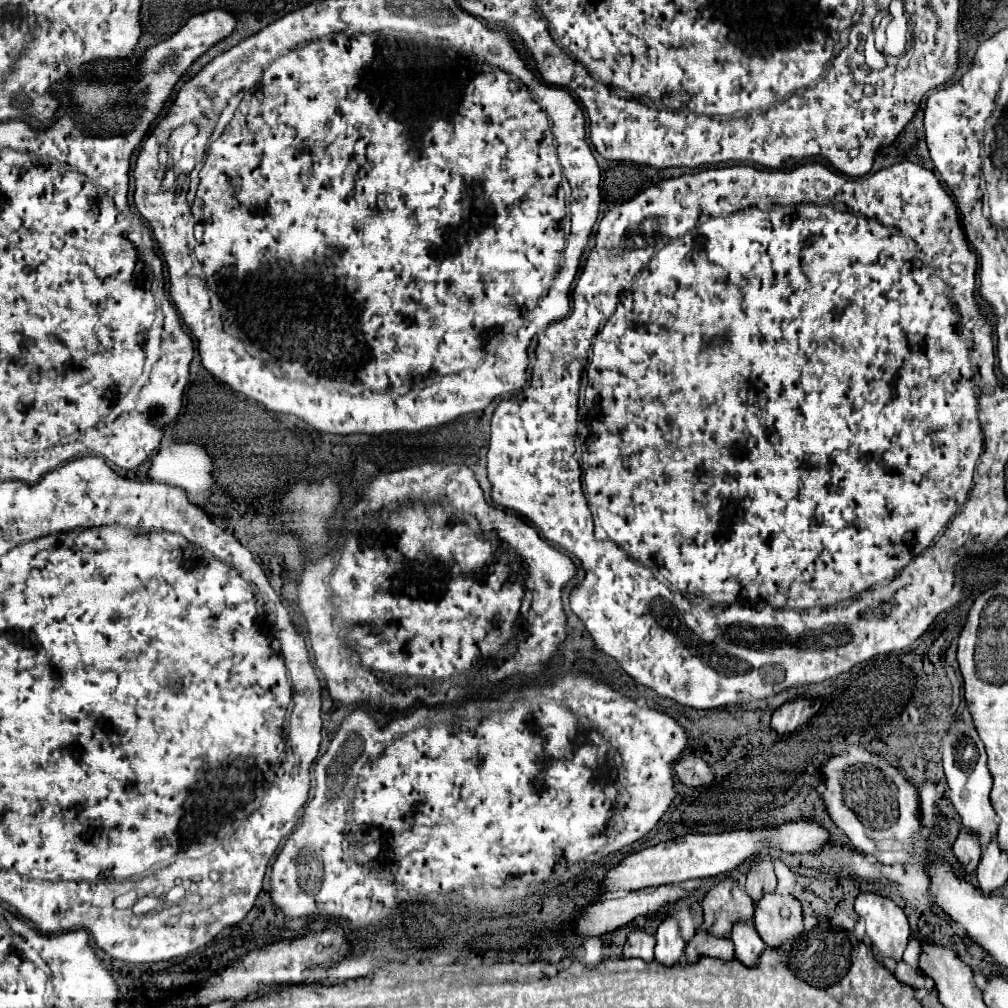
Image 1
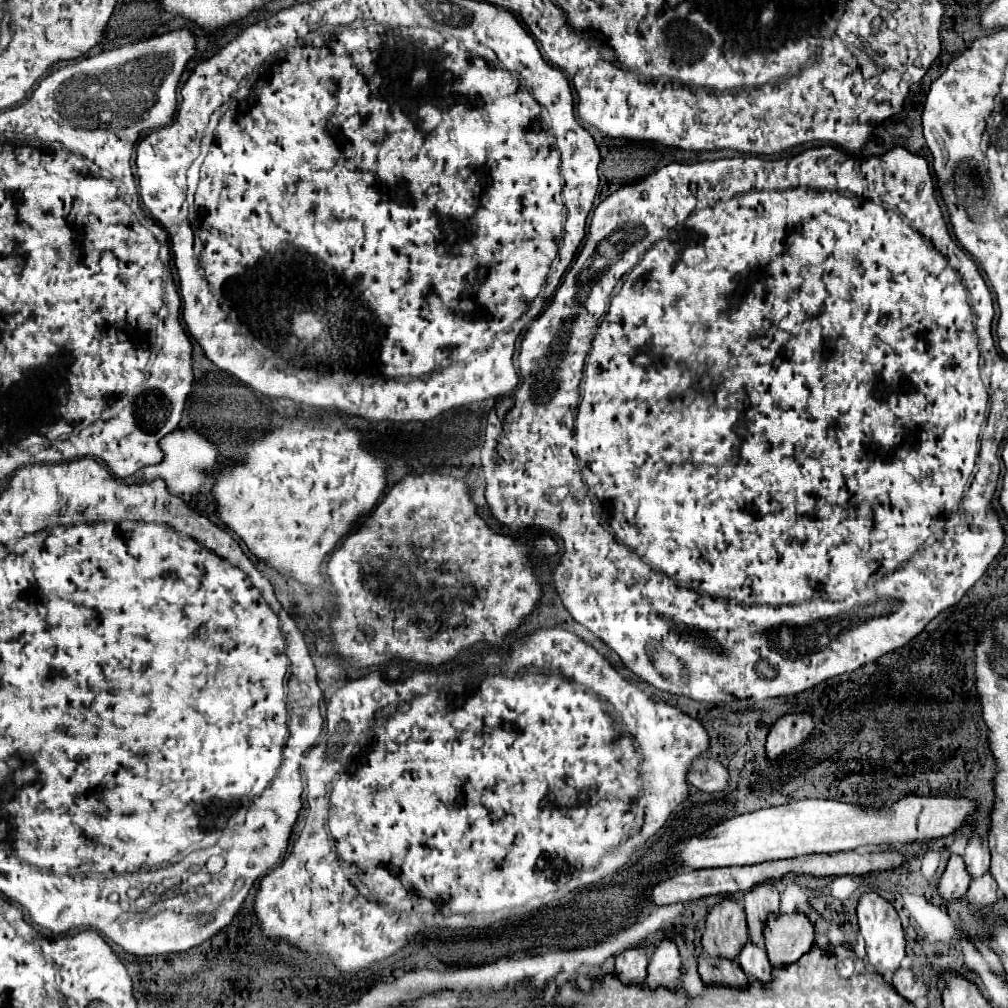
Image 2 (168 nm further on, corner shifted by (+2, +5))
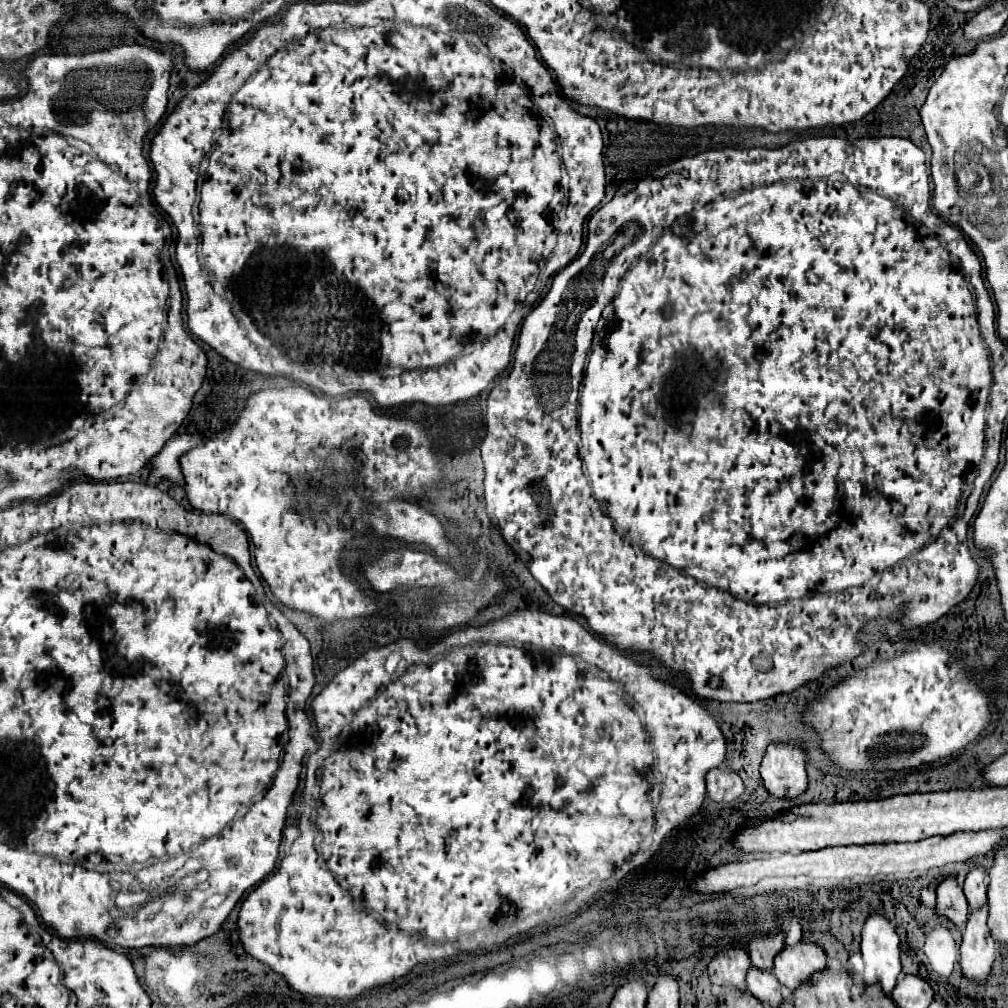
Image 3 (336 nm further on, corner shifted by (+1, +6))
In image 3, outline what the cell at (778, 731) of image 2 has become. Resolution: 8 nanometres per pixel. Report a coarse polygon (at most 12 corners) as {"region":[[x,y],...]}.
{"region":[[771,744],[761,764],[775,798],[807,790],[805,754]]}

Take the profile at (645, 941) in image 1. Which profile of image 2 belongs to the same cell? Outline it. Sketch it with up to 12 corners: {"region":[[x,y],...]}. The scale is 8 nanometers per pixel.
{"region":[[644,947],[626,949],[616,957],[622,983],[646,979]]}

